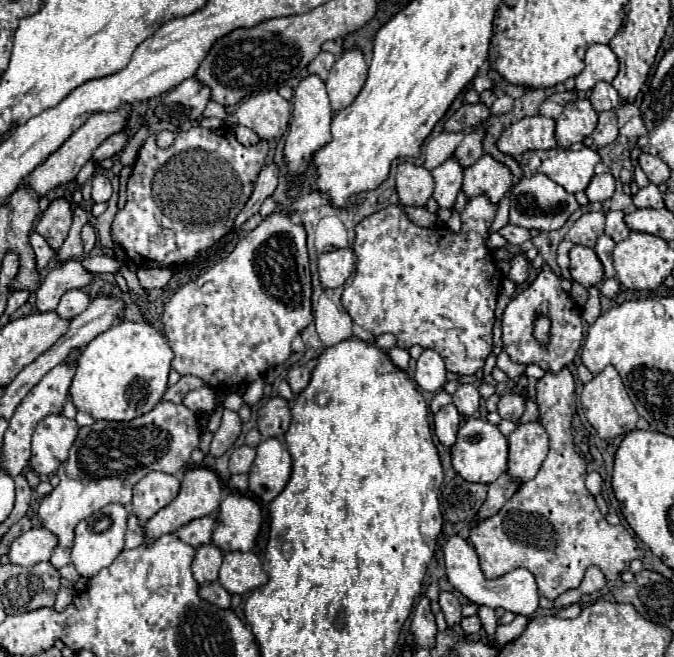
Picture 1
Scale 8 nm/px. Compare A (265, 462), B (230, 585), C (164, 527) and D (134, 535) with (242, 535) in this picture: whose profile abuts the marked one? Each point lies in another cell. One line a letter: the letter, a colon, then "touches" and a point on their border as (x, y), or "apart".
A: touches (255, 497)
B: touches (238, 550)
C: touches (219, 505)
D: apart

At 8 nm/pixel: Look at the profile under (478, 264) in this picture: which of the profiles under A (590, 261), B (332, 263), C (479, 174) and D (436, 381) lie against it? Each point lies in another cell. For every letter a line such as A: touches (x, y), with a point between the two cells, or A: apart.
A: apart
B: touches (355, 259)
C: touches (486, 197)
D: touches (438, 355)

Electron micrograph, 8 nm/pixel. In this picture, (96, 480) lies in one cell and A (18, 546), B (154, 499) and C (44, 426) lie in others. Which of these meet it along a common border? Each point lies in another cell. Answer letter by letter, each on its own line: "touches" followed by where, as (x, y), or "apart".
A: touches (54, 535)
B: touches (144, 476)
C: touches (68, 450)

